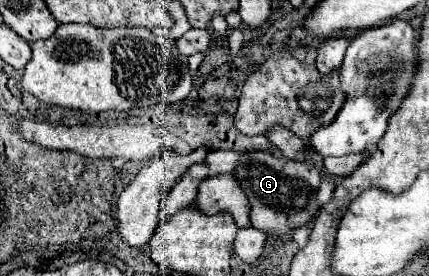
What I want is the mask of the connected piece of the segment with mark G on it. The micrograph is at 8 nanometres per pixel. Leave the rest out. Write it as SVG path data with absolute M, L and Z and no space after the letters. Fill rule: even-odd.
M251 151L245 153L237 167L233 169L235 179L239 181L243 193L251 203L251 223L255 229L273 235L289 235L293 229L311 225L319 205L317 205L317 189L319 189L319 171L309 159L277 159L271 153Z

